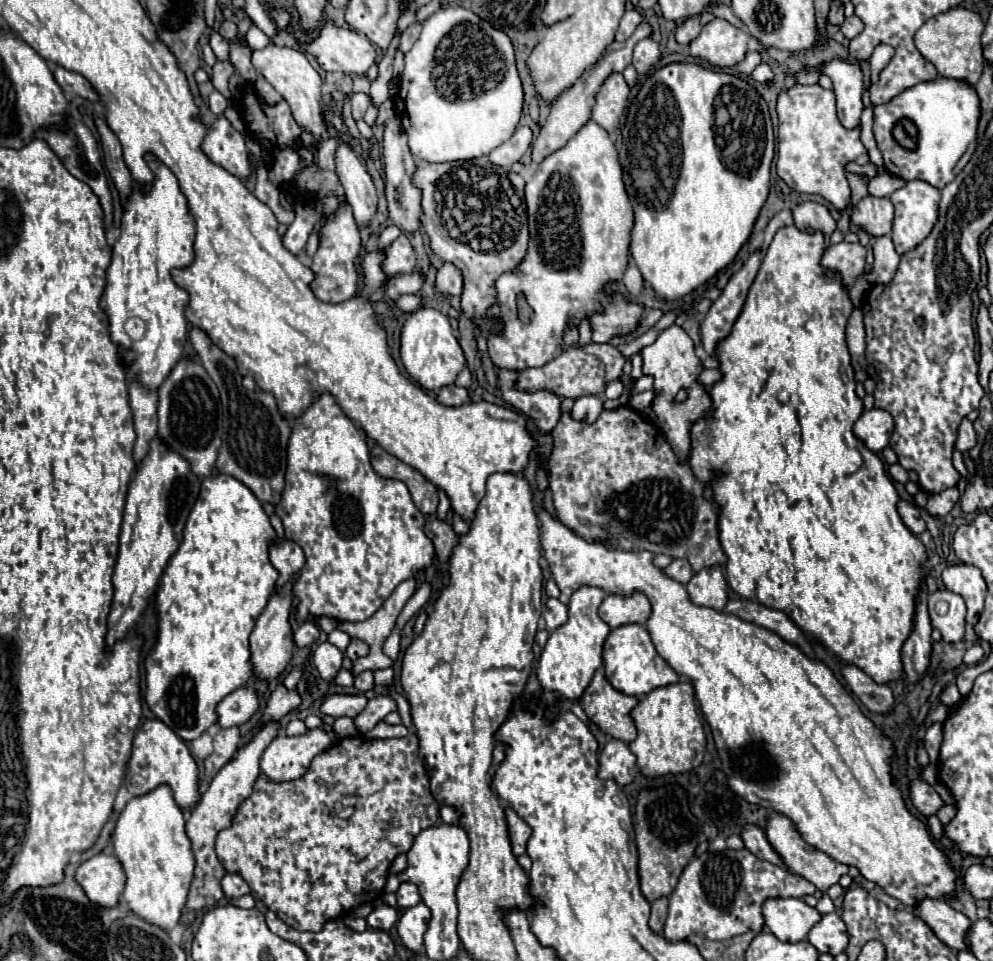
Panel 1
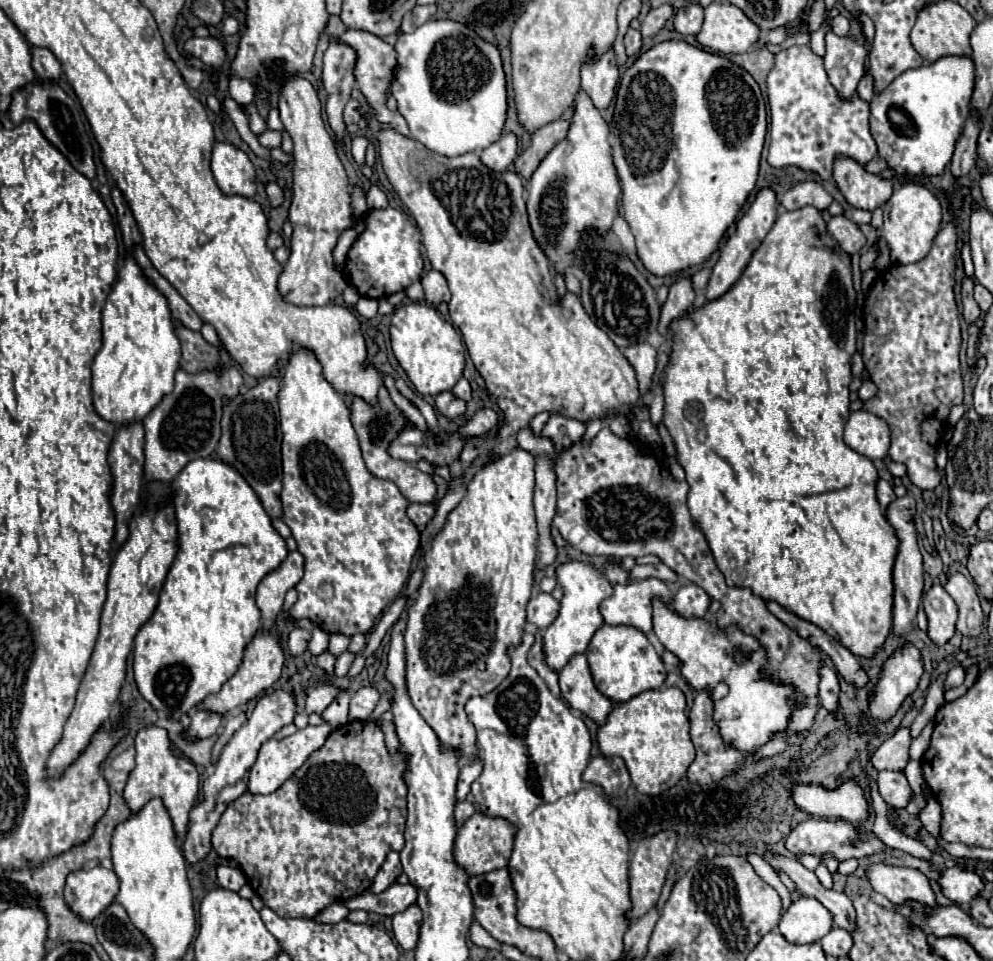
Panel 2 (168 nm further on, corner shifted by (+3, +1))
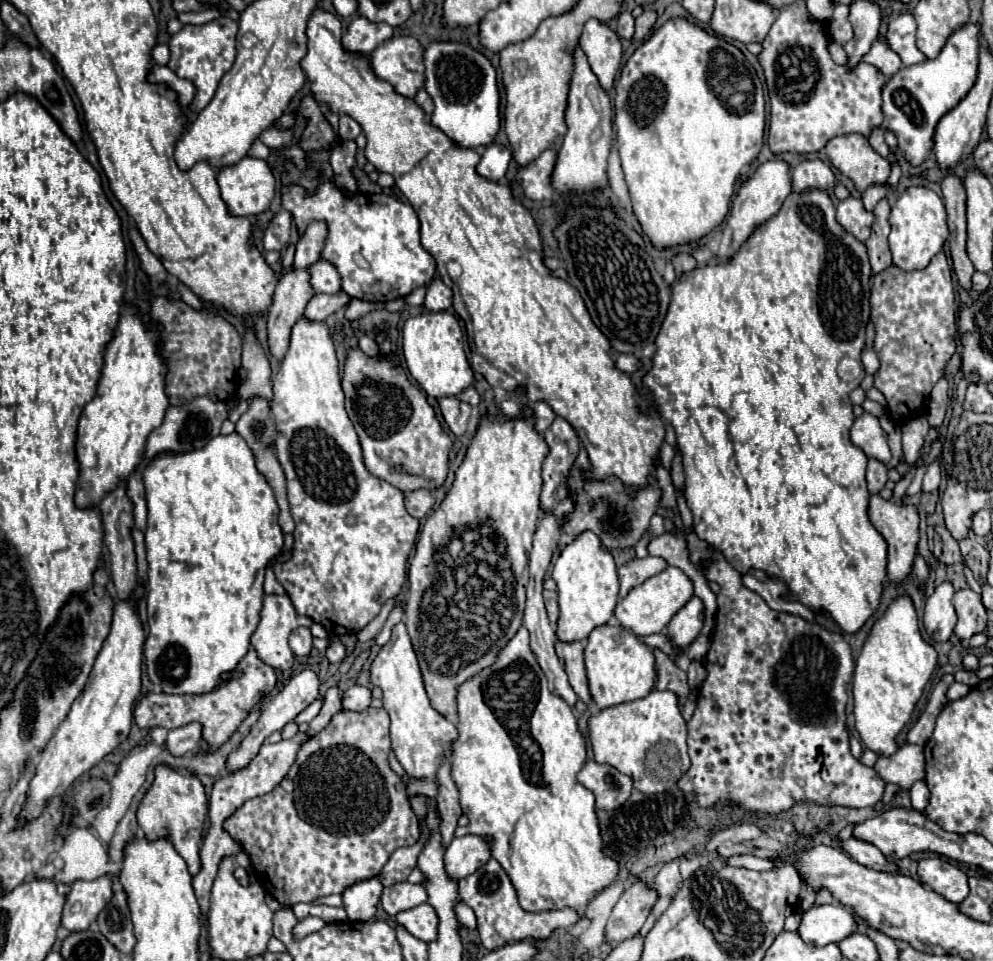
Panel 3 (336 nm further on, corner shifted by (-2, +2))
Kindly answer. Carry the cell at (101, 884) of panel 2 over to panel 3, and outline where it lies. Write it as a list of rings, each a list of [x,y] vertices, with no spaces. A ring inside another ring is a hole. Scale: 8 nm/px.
[[[106,875],[92,881],[74,881],[66,897],[60,925],[70,933],[86,931],[110,899],[112,883]]]

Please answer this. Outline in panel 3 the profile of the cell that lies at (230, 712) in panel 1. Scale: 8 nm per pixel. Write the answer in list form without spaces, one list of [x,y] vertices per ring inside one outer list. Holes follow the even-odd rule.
[[[188,723],[184,727],[168,731],[166,737],[166,749],[174,757],[184,757],[186,753],[194,753],[200,743],[200,725],[198,723]]]

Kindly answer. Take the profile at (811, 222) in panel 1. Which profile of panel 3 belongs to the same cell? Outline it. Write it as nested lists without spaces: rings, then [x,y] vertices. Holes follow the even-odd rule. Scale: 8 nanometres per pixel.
[[[806,159],[800,161],[792,171],[792,189],[804,191],[808,187],[816,189],[830,189],[836,183],[832,169],[820,159]]]

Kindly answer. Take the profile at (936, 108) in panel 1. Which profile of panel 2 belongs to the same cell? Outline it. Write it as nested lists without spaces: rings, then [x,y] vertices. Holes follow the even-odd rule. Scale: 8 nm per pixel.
[[[947,56],[947,58],[939,58],[933,64],[925,64],[921,68],[903,72],[881,94],[873,96],[871,118],[869,118],[871,136],[875,138],[879,156],[887,162],[887,166],[899,174],[923,174],[923,176],[943,174],[947,164],[951,162],[963,124],[969,118],[973,88],[975,88],[975,68],[971,58]]]

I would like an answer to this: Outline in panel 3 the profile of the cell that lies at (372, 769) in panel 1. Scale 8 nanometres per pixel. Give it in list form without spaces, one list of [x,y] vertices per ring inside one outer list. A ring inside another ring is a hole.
[[[368,707],[360,713],[338,711],[318,735],[300,747],[294,765],[278,787],[266,795],[248,799],[224,823],[224,829],[250,855],[262,887],[284,907],[342,893],[356,881],[378,877],[392,851],[418,841],[420,827],[408,803],[406,785],[388,765],[388,727],[390,717],[384,709]]]

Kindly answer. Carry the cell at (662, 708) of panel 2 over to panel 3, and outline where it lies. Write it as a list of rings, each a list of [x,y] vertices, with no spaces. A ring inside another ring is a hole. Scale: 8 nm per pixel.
[[[650,691],[646,697],[612,705],[588,719],[588,739],[596,763],[608,763],[628,775],[642,793],[660,793],[676,785],[688,771],[686,721],[678,709],[678,697],[672,691]]]

